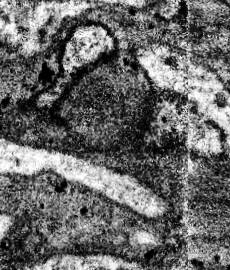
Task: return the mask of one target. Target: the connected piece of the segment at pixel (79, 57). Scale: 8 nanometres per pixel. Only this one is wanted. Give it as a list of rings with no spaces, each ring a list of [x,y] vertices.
[[[84,24],[84,26],[76,26],[74,32],[70,34],[70,38],[64,42],[64,48],[62,48],[62,56],[60,56],[62,74],[60,74],[58,82],[52,86],[52,92],[54,92],[54,94],[50,94],[50,92],[46,90],[46,92],[42,92],[40,96],[36,96],[32,104],[26,104],[26,108],[50,112],[50,110],[54,108],[54,102],[58,102],[58,98],[62,98],[64,90],[70,88],[70,86],[76,82],[76,76],[78,76],[80,72],[84,72],[88,66],[94,66],[94,64],[98,64],[98,62],[109,58],[115,50],[115,39],[103,25]]]

